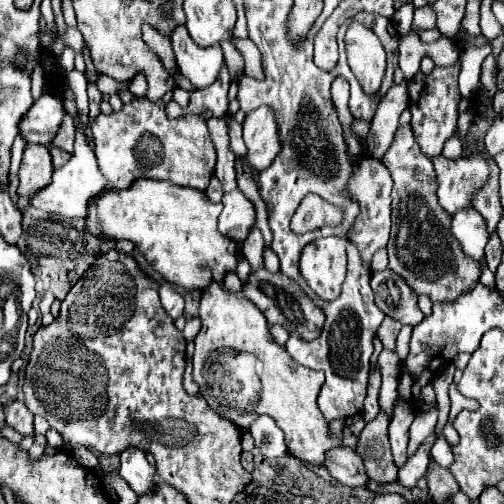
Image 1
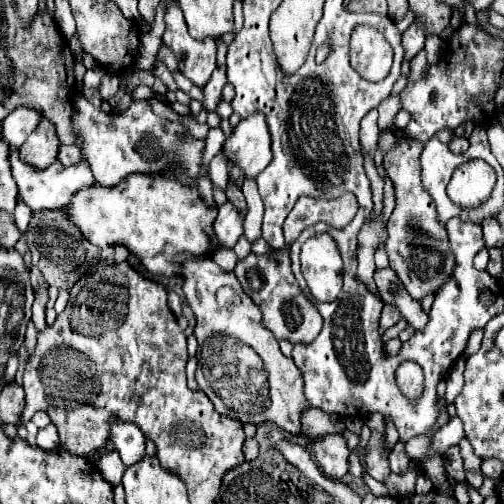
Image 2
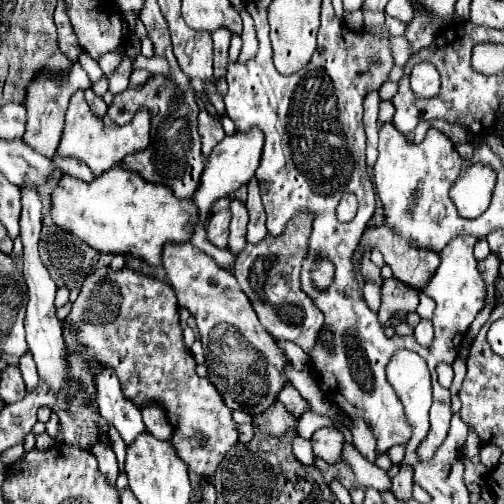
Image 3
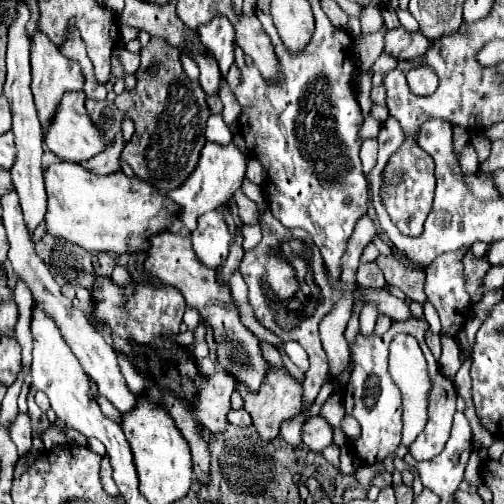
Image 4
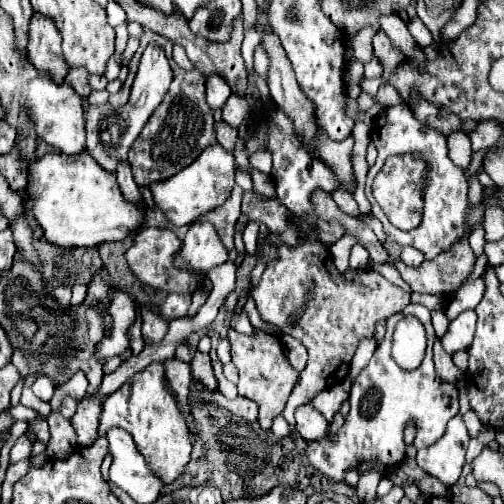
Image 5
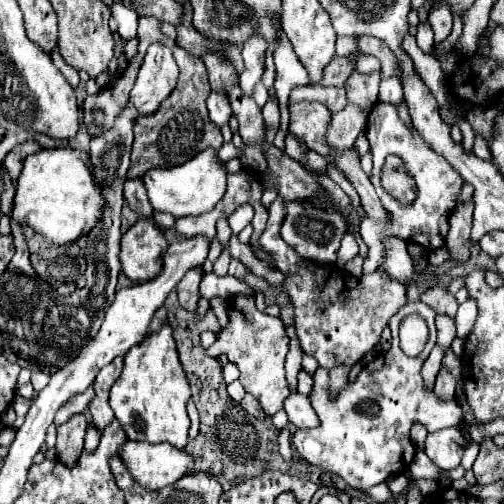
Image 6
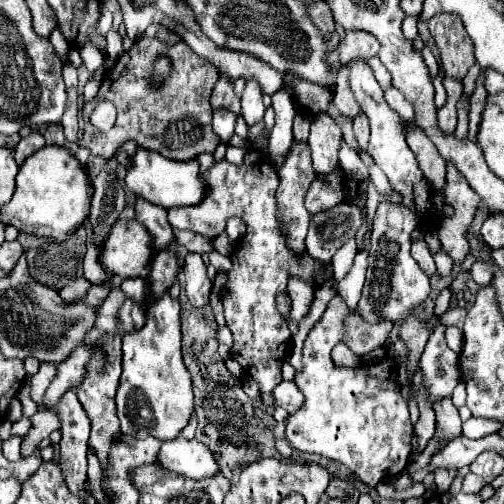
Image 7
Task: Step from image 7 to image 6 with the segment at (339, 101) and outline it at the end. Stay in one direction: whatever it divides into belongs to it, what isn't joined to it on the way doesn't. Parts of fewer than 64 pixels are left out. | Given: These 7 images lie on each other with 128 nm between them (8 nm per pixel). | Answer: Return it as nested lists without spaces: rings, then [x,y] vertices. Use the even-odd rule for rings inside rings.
[[[354,70],[344,86],[348,104],[356,104],[364,112],[368,112],[372,108],[372,104],[378,102],[378,84],[380,84],[380,74],[364,76]]]

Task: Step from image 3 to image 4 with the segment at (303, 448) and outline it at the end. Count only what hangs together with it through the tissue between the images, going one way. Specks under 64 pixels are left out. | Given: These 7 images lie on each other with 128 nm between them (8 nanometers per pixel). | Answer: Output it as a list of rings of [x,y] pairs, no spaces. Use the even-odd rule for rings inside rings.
[[[302,418],[288,420],[280,426],[280,438],[292,446],[298,446],[302,442],[300,434],[302,434]]]

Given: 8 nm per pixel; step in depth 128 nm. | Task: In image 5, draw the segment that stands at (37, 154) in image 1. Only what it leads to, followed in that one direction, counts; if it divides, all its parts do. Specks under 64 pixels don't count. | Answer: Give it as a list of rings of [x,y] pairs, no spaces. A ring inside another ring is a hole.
[[[34,12],[28,28],[28,58],[36,64],[36,68],[50,72],[56,82],[64,82],[64,76],[70,70],[64,62],[60,44],[62,36],[56,22],[50,16]]]

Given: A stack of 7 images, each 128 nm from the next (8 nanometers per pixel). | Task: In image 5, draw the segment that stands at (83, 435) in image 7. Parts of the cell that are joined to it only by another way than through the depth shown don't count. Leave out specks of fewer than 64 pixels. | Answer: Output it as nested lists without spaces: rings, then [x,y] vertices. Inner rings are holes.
[[[52,412],[48,416],[50,424],[50,442],[46,446],[48,458],[68,458],[78,448],[78,436],[68,418],[64,418],[60,412]]]

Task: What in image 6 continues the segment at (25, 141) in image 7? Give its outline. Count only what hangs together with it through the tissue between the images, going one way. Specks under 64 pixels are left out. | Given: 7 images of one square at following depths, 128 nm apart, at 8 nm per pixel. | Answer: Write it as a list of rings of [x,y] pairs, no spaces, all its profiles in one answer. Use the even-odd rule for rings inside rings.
[[[32,140],[32,142],[22,142],[22,144],[18,144],[16,148],[12,148],[12,152],[10,152],[10,154],[6,156],[6,160],[4,160],[4,168],[8,170],[8,174],[10,174],[12,180],[16,180],[16,178],[20,176],[24,158],[26,158],[28,154],[38,152],[38,150],[40,150],[40,144],[38,144],[36,140]]]

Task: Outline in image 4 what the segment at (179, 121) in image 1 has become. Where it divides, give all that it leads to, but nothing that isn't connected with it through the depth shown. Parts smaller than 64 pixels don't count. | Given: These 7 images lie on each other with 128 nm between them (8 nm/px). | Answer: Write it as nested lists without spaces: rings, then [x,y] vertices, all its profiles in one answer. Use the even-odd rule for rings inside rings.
[[[66,92],[52,116],[52,122],[48,124],[46,128],[46,136],[44,136],[44,142],[46,146],[56,154],[60,156],[62,160],[68,160],[68,162],[84,162],[84,160],[90,160],[92,156],[100,154],[104,148],[106,148],[106,142],[102,138],[102,134],[96,130],[96,126],[90,122],[88,118],[88,112],[84,108],[84,92]]]

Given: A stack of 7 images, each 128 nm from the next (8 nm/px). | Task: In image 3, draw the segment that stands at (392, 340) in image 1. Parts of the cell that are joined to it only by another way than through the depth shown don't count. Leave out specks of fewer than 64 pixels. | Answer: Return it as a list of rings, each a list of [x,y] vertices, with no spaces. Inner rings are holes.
[[[386,278],[382,284],[382,306],[378,310],[378,320],[384,326],[394,312],[414,312],[418,306],[418,290],[408,284],[392,278]]]

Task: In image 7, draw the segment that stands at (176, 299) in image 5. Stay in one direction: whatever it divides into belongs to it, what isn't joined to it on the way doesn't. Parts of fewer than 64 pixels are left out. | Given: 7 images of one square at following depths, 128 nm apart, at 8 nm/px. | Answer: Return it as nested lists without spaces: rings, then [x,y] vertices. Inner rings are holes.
[[[188,252],[184,258],[184,274],[186,274],[186,294],[194,306],[208,304],[212,292],[212,280],[206,276],[206,266],[200,254]]]

